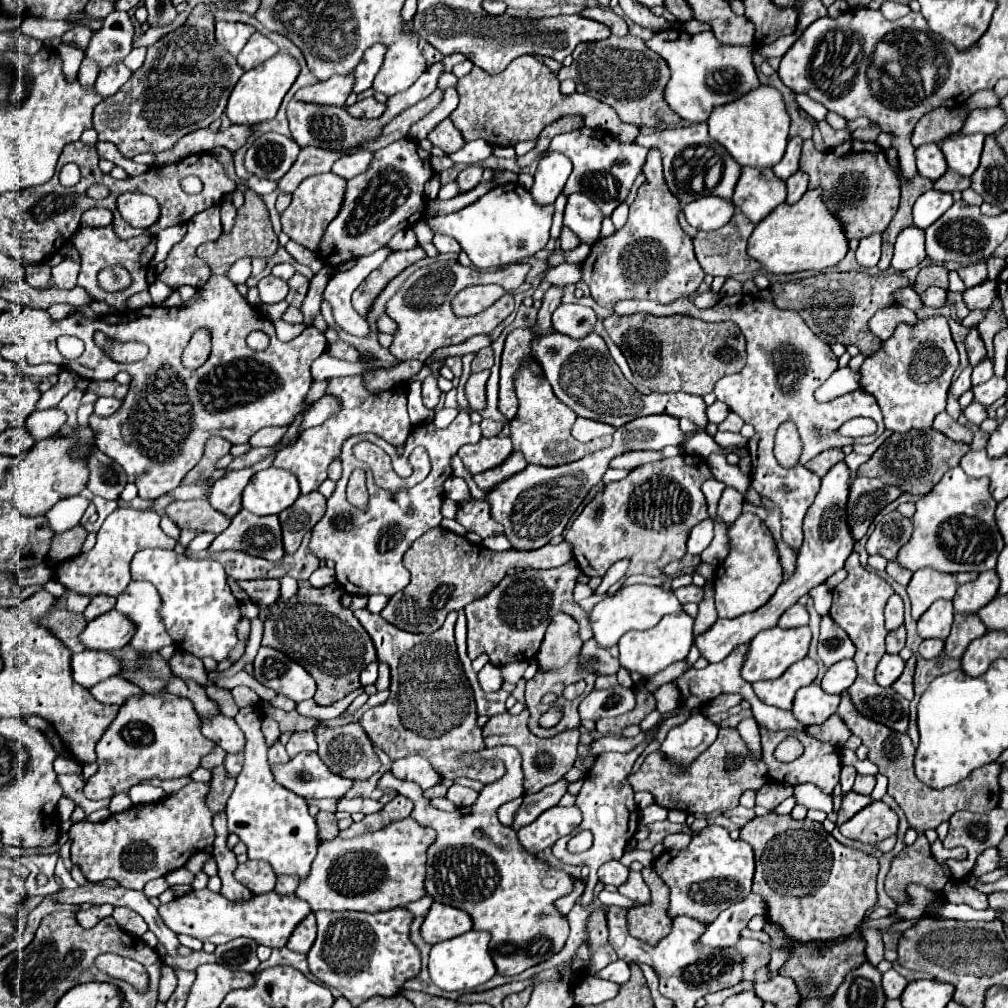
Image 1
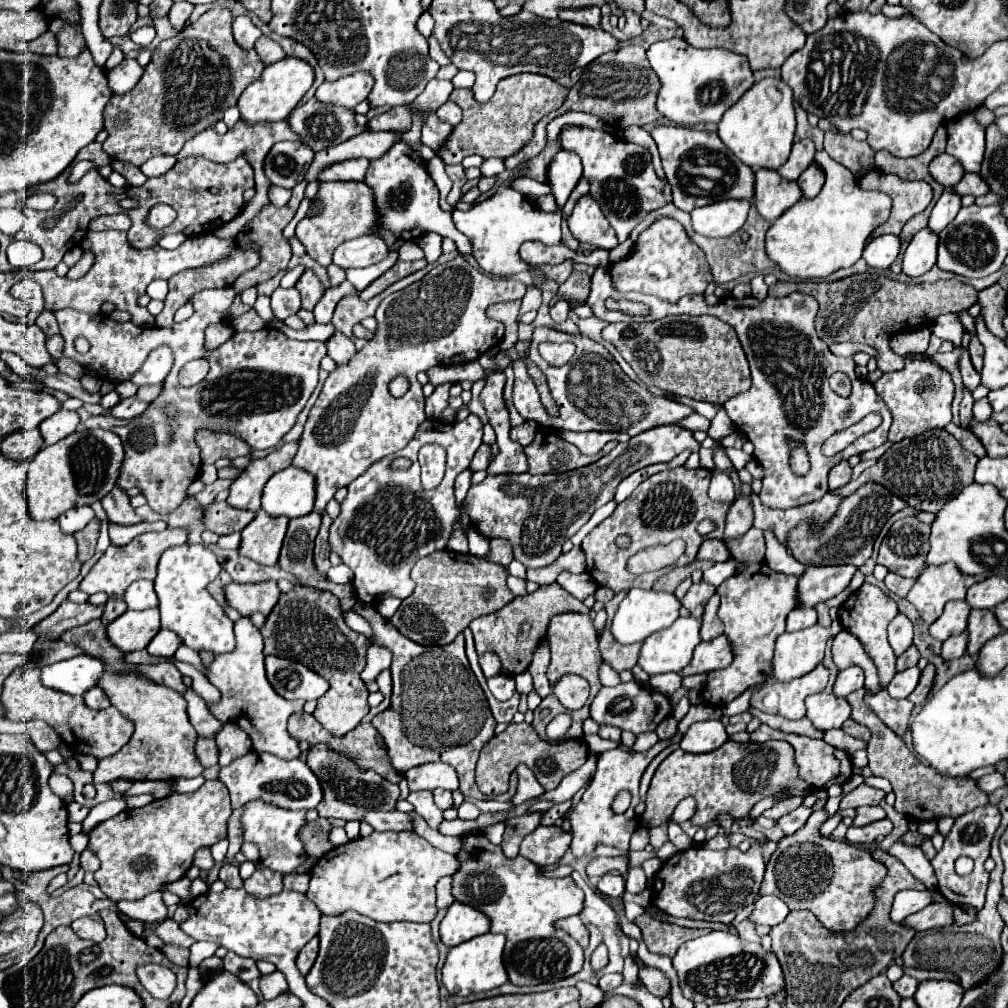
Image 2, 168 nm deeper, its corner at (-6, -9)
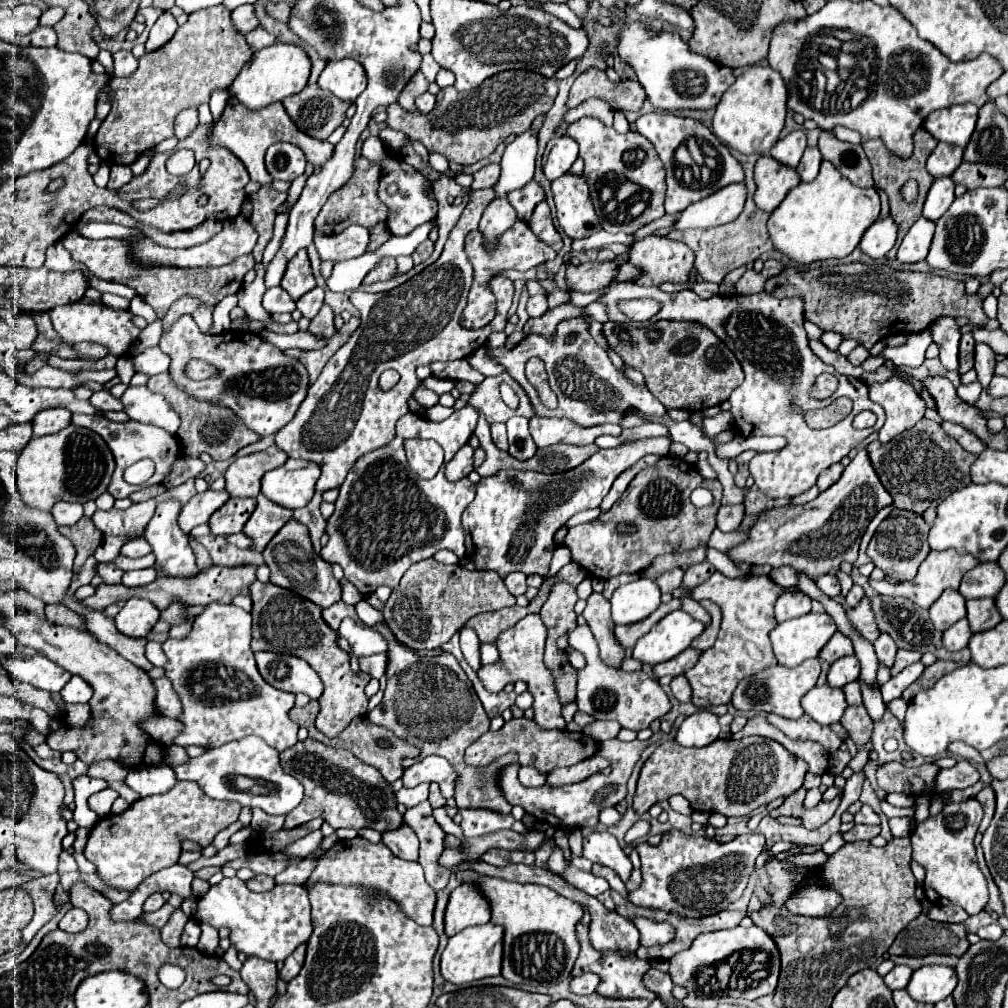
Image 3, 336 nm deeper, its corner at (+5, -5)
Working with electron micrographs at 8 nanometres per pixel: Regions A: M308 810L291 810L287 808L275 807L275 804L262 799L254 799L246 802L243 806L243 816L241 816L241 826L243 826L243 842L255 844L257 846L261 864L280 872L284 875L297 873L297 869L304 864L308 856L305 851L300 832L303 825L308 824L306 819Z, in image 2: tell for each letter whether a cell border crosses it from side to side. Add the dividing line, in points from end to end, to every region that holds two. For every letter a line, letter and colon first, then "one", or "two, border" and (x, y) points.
A: one

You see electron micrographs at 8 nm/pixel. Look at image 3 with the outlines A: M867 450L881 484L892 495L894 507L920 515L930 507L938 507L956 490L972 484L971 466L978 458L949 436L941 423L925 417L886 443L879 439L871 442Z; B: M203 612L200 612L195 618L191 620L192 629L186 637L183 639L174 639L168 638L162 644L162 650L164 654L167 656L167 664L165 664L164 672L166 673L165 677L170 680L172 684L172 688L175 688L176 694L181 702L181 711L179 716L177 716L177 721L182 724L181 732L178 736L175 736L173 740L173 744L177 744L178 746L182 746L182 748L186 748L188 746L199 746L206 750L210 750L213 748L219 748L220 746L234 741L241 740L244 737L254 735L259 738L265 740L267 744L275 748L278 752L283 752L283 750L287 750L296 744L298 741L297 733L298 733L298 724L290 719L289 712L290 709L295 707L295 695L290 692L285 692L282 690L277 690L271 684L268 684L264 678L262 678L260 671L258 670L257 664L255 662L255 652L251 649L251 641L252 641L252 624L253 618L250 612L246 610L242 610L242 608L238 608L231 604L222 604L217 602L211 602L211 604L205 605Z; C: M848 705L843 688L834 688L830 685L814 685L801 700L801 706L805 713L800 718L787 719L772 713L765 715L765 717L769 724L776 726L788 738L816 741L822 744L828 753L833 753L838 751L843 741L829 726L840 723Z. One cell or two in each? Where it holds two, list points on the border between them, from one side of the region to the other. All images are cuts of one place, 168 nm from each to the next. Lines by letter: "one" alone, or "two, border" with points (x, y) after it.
A: one
B: one
C: two, border (804, 713), (807, 713), (814, 720), (828, 727)

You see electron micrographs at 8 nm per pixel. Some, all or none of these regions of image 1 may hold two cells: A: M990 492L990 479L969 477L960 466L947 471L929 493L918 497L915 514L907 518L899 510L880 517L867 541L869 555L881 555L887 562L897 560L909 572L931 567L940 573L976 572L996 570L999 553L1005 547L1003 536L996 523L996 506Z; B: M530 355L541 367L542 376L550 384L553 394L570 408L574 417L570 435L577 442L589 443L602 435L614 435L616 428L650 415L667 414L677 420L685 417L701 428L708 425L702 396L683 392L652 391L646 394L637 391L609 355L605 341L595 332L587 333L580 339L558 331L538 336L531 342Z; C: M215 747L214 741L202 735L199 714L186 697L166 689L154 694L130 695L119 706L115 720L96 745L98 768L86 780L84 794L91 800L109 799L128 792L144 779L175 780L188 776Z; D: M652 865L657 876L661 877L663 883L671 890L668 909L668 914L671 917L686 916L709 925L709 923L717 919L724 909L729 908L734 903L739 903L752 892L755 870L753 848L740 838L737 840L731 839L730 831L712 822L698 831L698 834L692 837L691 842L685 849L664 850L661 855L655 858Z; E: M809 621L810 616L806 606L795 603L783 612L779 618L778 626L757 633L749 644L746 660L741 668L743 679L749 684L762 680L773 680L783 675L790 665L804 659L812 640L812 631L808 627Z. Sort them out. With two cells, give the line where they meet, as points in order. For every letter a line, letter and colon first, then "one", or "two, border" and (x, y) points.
A: two, border (912, 518), (913, 530), (911, 537), (897, 552), (896, 559)
B: two, border (574, 417), (582, 416), (593, 420), (600, 420), (616, 427)
C: one
D: one
E: two, border (807, 625), (802, 624), (792, 628), (778, 626)

